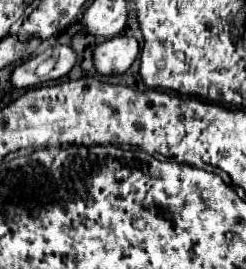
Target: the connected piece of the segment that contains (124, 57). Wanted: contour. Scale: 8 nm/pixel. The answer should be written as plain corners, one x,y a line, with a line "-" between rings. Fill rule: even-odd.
118,35
106,39
94,49
94,69
100,75
116,77
126,73
136,57
138,57
138,41
134,37

